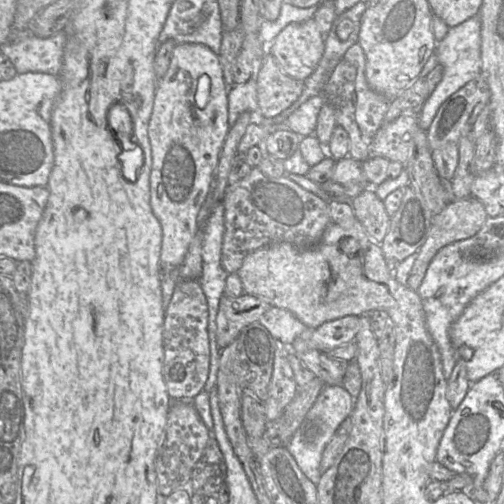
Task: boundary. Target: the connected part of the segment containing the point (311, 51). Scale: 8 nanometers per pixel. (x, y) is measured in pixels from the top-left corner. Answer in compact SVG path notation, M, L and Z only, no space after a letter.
M314 18L289 23L268 45L282 71L304 81L317 68L325 51L325 40Z

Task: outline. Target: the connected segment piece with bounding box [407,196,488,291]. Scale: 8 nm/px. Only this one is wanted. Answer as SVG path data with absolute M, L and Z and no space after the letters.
M469 196L462 199L452 199L451 202L436 216L432 216L432 224L425 243L417 251L417 259L414 262L407 286L417 291L431 260L440 249L455 241L463 240L475 235L488 218L483 203L475 197Z

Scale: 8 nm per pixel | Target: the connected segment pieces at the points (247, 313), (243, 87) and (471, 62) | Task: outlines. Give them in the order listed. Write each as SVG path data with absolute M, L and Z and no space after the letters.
M223 295L216 317L216 341L219 349L231 344L246 326L259 322L260 317L271 307L266 300L254 295Z
M253 60L253 73L247 82L229 87L227 105L230 127L243 112L259 113L257 77L261 62L262 60Z
M479 15L469 18L455 27L450 27L446 36L437 42L435 54L438 63L443 67L443 77L429 95L419 115L419 127L425 131L428 131L442 103L482 72L481 20Z

